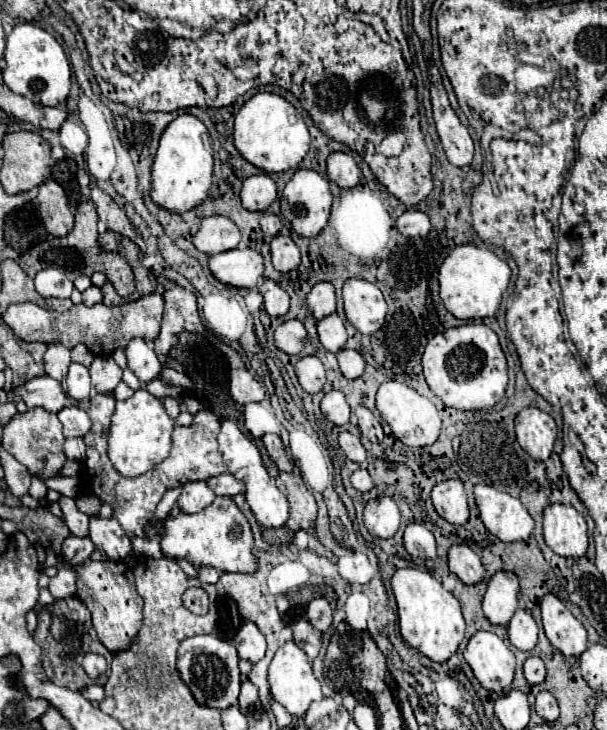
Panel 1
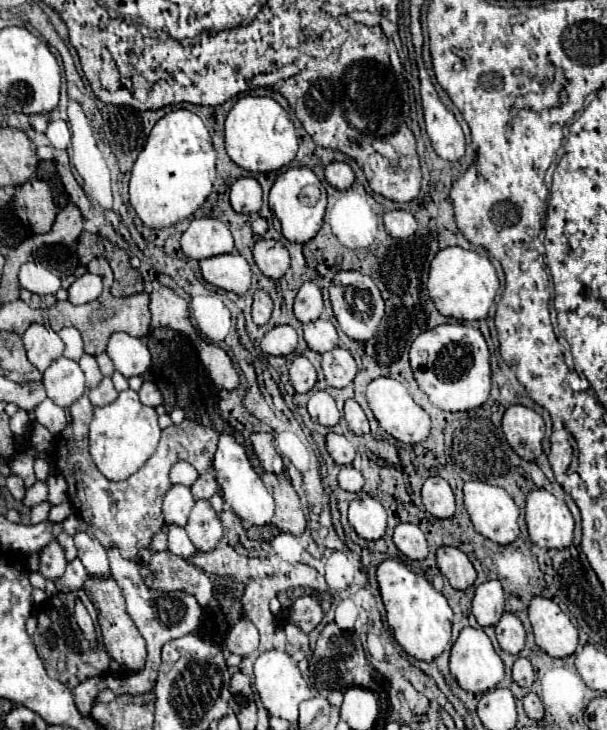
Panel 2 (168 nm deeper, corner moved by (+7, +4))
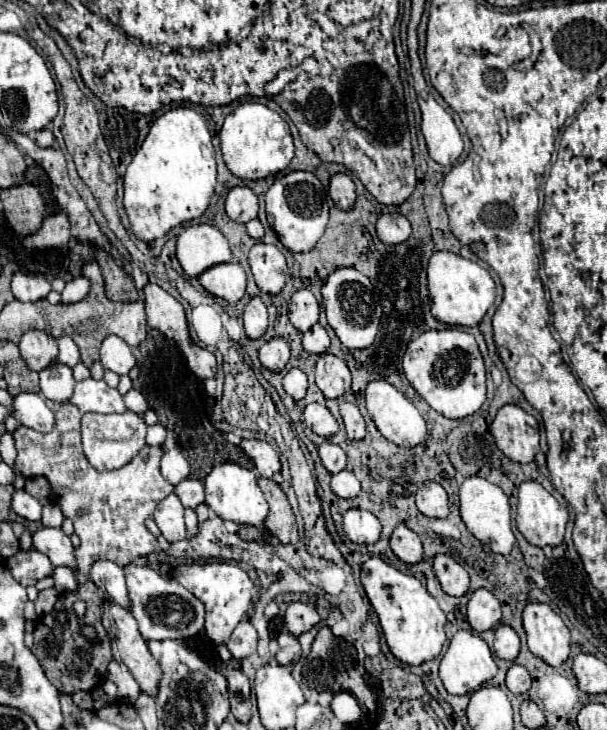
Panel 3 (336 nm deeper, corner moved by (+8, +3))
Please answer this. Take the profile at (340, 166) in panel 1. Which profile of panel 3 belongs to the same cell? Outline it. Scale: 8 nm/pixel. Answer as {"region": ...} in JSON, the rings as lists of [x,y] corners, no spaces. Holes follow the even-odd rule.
{"region":[[[336,174],[330,178],[328,194],[334,200],[338,210],[348,212],[356,204],[356,188],[354,188],[354,182],[346,174]]]}

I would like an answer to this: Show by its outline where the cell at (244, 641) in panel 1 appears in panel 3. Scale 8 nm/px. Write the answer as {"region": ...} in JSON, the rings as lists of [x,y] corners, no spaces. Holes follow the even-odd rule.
{"region":[[[242,620],[232,632],[232,638],[228,640],[226,646],[234,660],[242,660],[256,652],[256,644],[258,644],[258,636],[256,636],[254,626],[248,620]]]}

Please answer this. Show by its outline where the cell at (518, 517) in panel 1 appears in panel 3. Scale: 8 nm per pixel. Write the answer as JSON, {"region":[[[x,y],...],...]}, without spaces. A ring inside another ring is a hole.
{"region":[[[470,476],[465,478],[460,485],[460,516],[466,528],[482,542],[486,544],[492,552],[498,554],[510,554],[516,538],[512,532],[512,522],[510,522],[510,504],[506,494],[492,482],[480,478],[480,476]]]}

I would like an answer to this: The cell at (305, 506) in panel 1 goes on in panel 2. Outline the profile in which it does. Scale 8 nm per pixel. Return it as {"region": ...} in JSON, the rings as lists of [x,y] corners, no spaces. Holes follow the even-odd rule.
{"region":[[[265,473],[263,483],[271,489],[275,497],[275,515],[273,515],[273,525],[277,525],[281,531],[289,531],[293,535],[301,535],[307,527],[301,501],[289,479],[279,477],[275,473]]]}

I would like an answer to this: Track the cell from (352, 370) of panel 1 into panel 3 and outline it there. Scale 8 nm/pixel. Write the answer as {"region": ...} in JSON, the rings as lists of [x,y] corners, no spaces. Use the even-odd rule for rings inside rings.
{"region":[[[322,354],[316,364],[316,386],[326,400],[346,396],[350,392],[350,370],[346,362],[334,354]]]}

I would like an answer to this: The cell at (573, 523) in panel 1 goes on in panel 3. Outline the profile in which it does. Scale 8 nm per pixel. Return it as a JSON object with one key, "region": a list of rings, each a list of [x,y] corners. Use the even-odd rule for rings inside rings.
{"region":[[[528,480],[518,488],[516,526],[534,546],[558,546],[564,540],[568,510],[538,482]]]}

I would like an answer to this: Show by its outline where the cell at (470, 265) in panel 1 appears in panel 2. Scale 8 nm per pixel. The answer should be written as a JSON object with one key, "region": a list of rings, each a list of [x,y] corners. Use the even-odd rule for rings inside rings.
{"region":[[[447,247],[447,249],[441,249],[431,261],[427,289],[435,307],[445,317],[463,319],[463,321],[485,319],[489,313],[489,307],[493,305],[499,285],[501,283],[499,283],[497,271],[489,261],[489,257],[483,257],[475,251],[469,251],[463,247]]]}

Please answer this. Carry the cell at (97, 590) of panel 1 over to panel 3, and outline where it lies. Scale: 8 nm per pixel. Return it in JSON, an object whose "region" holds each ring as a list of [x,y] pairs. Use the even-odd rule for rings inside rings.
{"region":[[[106,602],[102,624],[118,648],[120,660],[128,666],[142,692],[156,698],[162,670],[156,658],[150,654],[132,614],[114,602]]]}

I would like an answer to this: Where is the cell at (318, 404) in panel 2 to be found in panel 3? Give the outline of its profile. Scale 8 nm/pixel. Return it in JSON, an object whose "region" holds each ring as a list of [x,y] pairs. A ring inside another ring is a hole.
{"region":[[[308,404],[304,408],[304,422],[306,426],[318,434],[318,436],[324,436],[324,438],[330,438],[338,432],[338,422],[336,418],[330,414],[330,410],[322,404]]]}

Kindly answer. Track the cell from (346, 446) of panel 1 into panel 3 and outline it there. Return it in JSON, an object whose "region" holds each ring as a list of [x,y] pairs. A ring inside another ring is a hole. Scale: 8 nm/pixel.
{"region":[[[324,442],[320,448],[318,448],[318,454],[320,454],[320,460],[322,460],[322,466],[330,472],[330,474],[338,474],[340,470],[344,470],[346,466],[346,454],[340,446],[332,444],[332,442]]]}

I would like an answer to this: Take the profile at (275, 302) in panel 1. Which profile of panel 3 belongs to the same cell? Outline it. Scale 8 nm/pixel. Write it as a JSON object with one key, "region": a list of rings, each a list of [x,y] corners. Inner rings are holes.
{"region":[[[254,296],[244,310],[244,330],[246,336],[256,340],[260,336],[264,336],[266,328],[268,328],[268,312],[266,312],[266,304],[262,302],[260,296]]]}

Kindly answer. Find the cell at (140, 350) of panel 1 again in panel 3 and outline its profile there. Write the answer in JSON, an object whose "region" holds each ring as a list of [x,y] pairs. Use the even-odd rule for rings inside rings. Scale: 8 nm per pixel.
{"region":[[[112,334],[102,342],[100,362],[106,370],[112,370],[116,374],[128,374],[132,370],[132,366],[136,364],[136,358],[134,358],[130,346],[122,338]]]}

